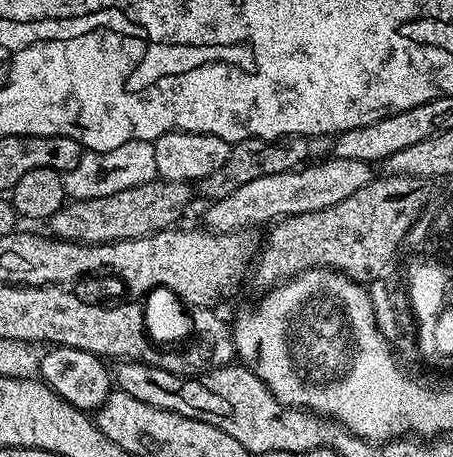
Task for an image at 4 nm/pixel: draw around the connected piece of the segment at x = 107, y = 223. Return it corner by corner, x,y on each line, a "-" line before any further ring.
156,178
143,185
120,190
107,197
66,202
52,218
47,228
56,239
76,240
83,244
110,244
116,240
134,240
174,227
181,211
189,204
194,189
183,182

